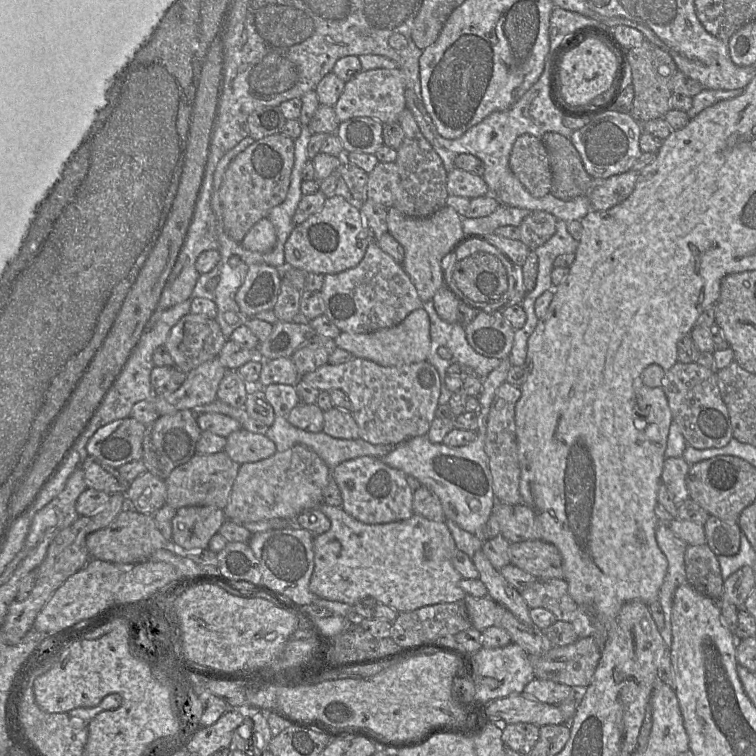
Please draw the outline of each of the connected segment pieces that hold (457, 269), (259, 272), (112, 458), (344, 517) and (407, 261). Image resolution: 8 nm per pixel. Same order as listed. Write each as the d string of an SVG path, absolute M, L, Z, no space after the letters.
M476 252L455 262L453 281L469 299L472 308L487 312L503 311L508 276L501 261L487 252Z
M267 264L251 265L238 289L235 300L248 315L272 310L277 302L282 283L282 270Z
M131 416L99 428L87 443L90 456L119 468L143 457L143 439L147 426Z
M324 502L317 507L331 522L328 531L314 536L314 569L309 582L310 591L319 598L355 604L365 597L373 597L397 612L412 612L439 603L463 601L466 593L460 586L462 579L452 564L457 551L446 522L429 520L413 514L406 520L385 524L365 524L350 516L342 507Z
M446 205L427 218L412 218L403 215L394 206L388 208L388 232L403 246L404 270L414 284L421 301L432 301L435 293L444 286L444 257L463 236L462 217Z

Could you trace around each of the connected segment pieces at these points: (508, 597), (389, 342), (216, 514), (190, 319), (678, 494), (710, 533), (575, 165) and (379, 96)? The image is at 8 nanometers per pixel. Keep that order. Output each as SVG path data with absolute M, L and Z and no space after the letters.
M482 549L475 552L472 562L479 572L479 580L487 588L487 596L524 624L535 627L529 614L530 609L521 594L505 580L500 570L491 564Z
M421 307L412 311L398 325L370 333L341 332L334 339L338 348L344 349L354 357L373 361L381 366L401 366L427 360L431 346L430 319Z
M215 506L176 509L172 520L173 545L180 551L208 548L211 538L226 520L224 510Z
M190 312L172 327L165 344L174 360L174 367L188 373L202 363L217 358L227 340L215 319Z
M683 457L664 460L661 483L665 484L670 499L679 506L689 497L686 477L691 465Z
M710 515L704 524L706 544L717 556L734 556L740 550L742 530L738 523Z
M547 132L541 141L546 148L552 172L550 193L564 201L588 196L592 177L586 172L570 140L561 134Z
M399 68L362 70L345 83L334 106L340 123L355 117L370 117L382 124L393 123L399 120L405 108L405 75Z

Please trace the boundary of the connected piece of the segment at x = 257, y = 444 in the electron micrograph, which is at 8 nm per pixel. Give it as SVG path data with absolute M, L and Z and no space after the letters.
M241 428L227 437L224 451L233 461L244 464L269 458L277 452L277 448L265 434Z

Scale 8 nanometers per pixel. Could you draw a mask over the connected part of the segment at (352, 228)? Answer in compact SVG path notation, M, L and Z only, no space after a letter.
M333 195L318 212L295 225L284 247L286 265L307 273L337 274L357 266L373 241L361 210L342 196Z

